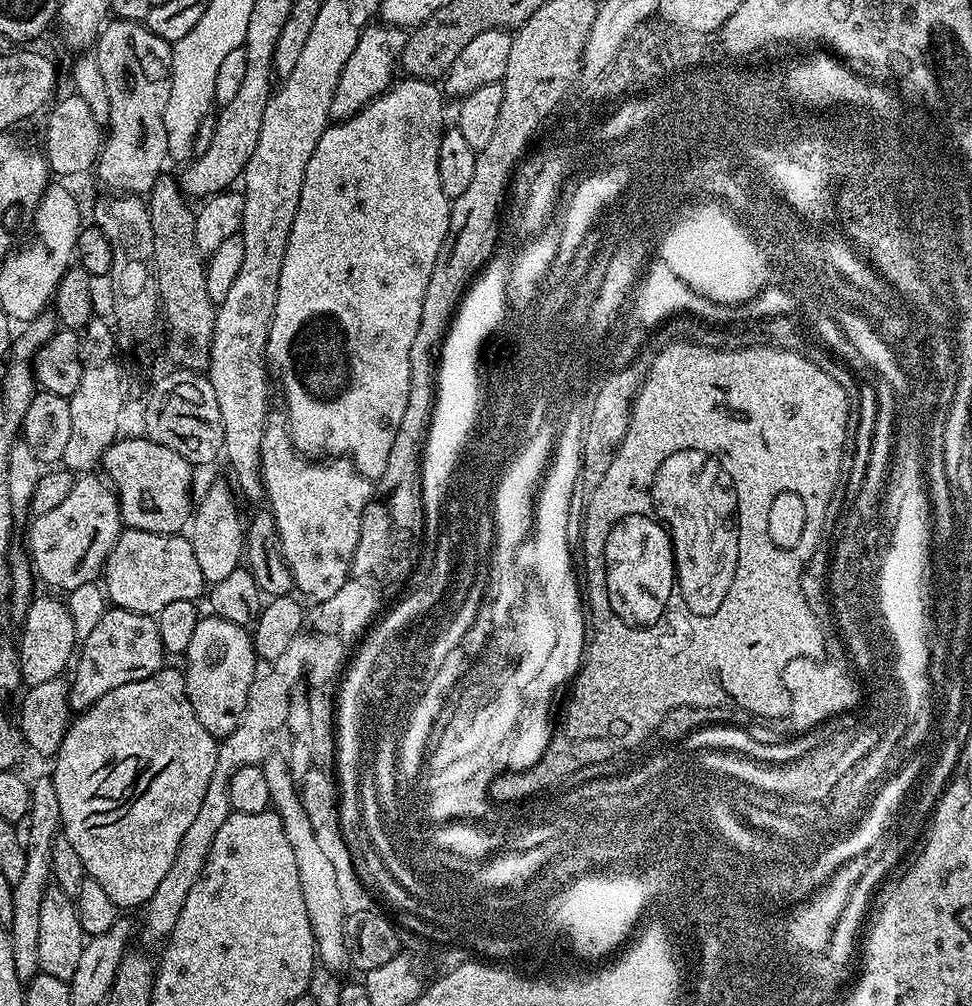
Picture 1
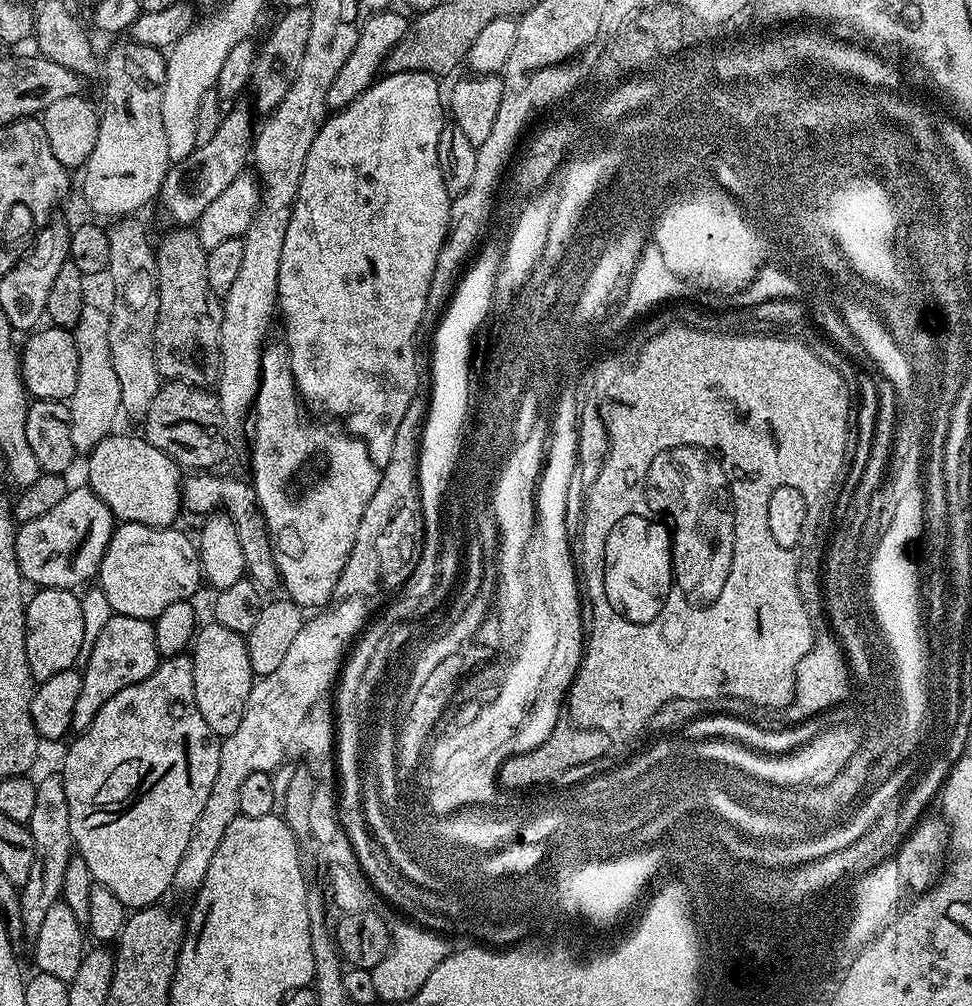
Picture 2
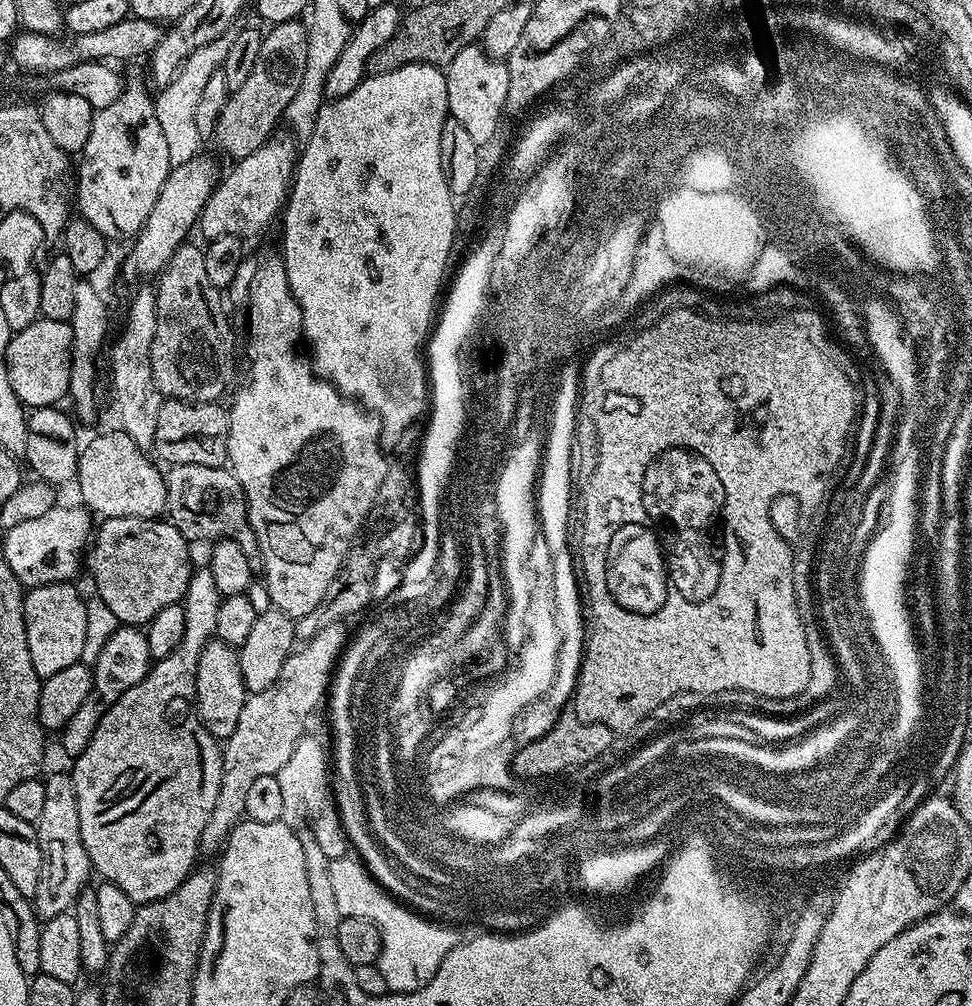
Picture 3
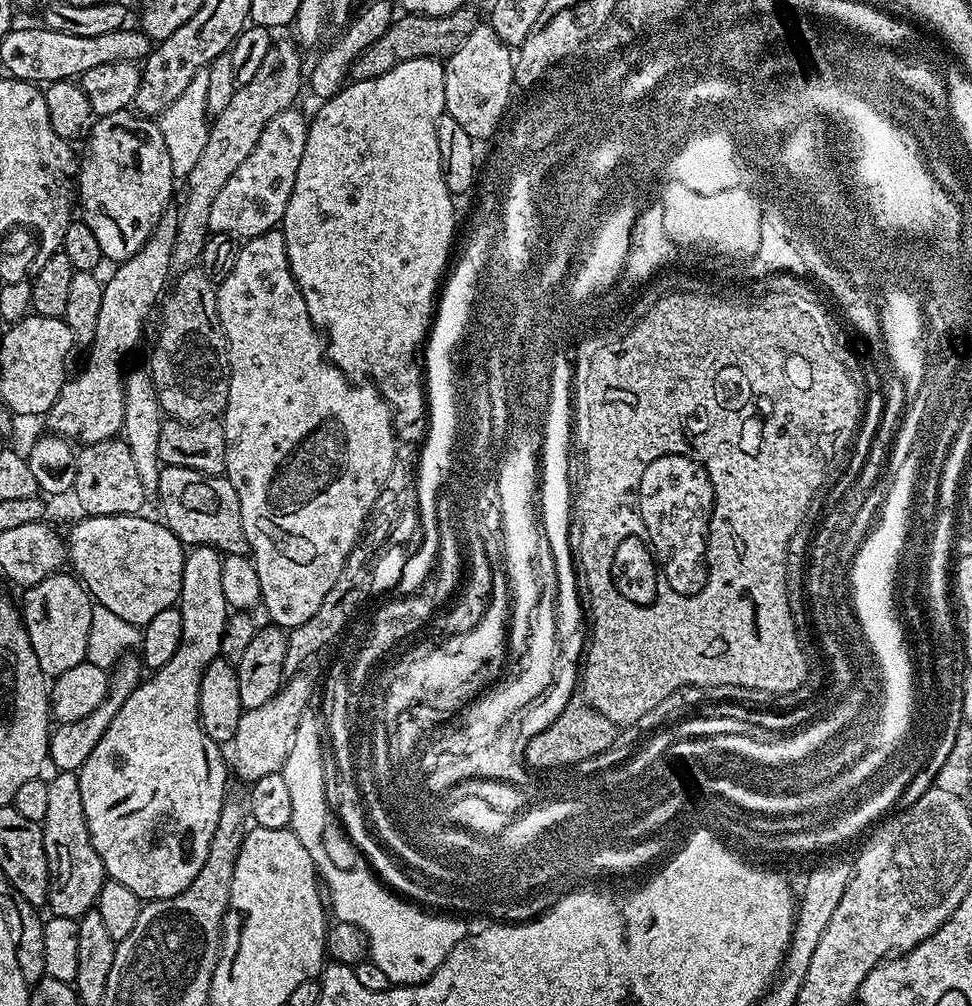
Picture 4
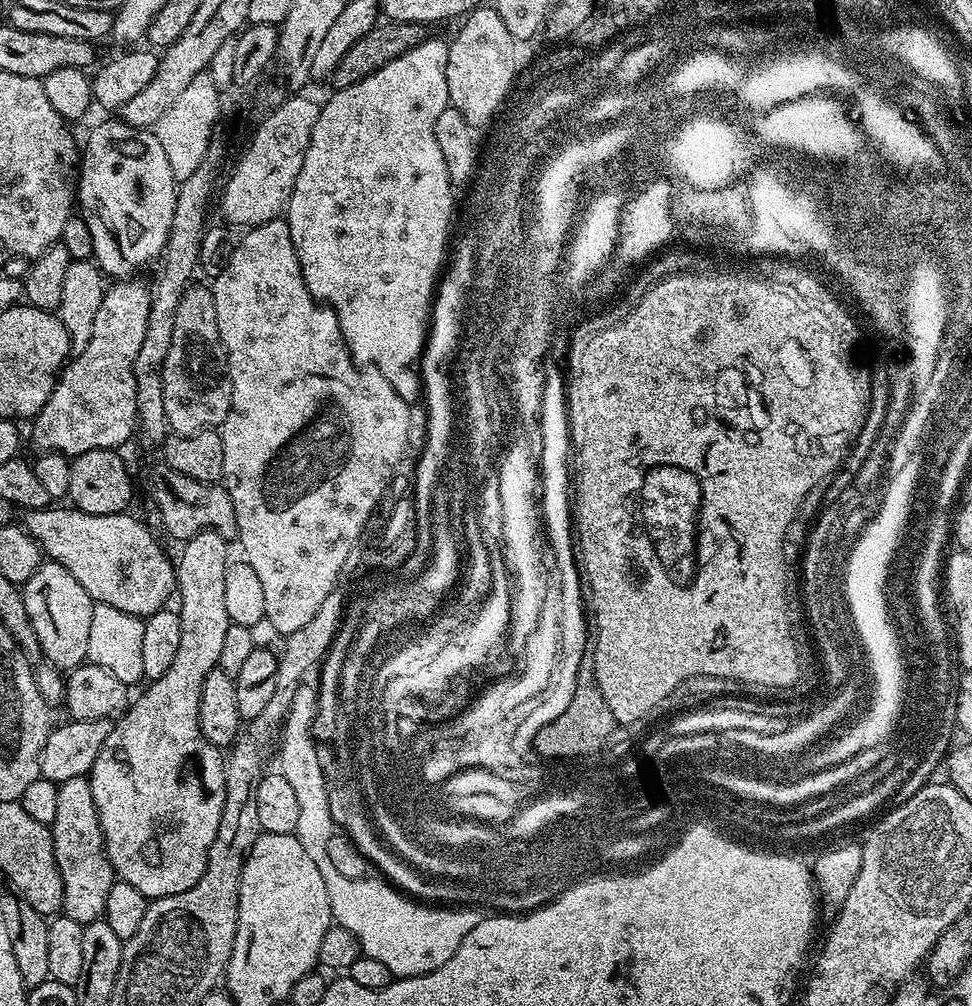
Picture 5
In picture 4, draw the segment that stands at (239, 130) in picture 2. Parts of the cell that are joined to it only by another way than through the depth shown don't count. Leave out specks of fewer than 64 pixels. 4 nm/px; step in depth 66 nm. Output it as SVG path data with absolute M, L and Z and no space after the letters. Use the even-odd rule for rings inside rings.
M165 211L142 250L138 250L138 254L134 254L129 260L119 261L113 267L116 269L113 270L112 277L103 281L98 327L94 329L91 344L87 345L88 357L84 360L84 369L77 376L69 375L65 379L54 406L50 406L46 414L49 433L81 445L102 442L121 435L126 414L124 359L135 350L152 307L154 312L158 301L165 295L172 272L172 251L178 234L176 217L175 211Z

